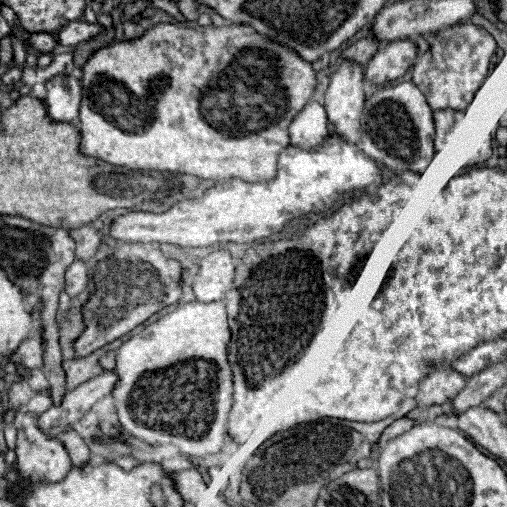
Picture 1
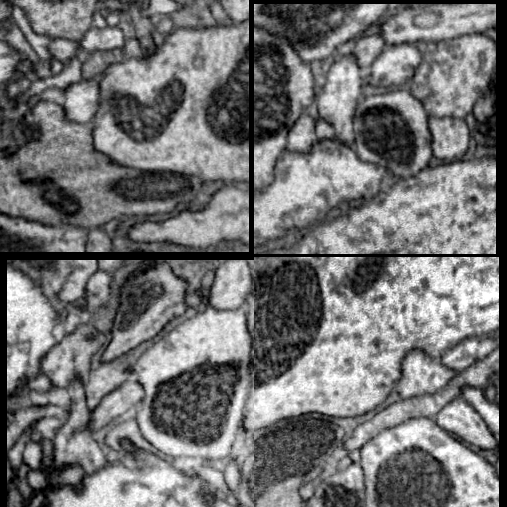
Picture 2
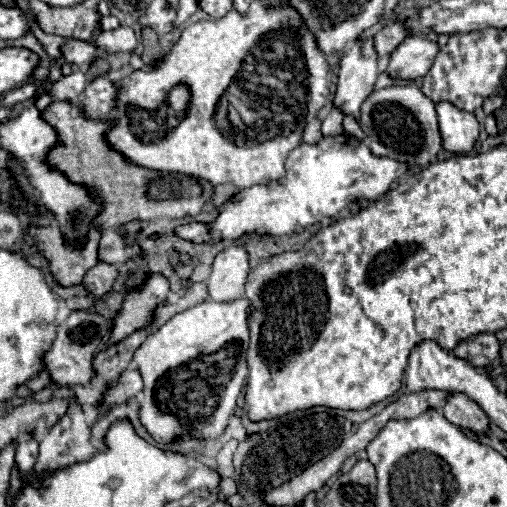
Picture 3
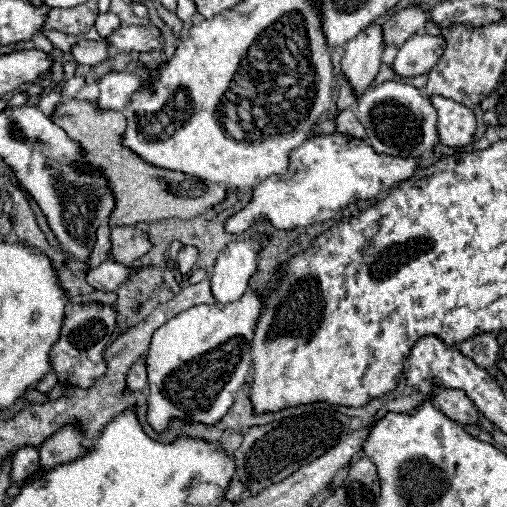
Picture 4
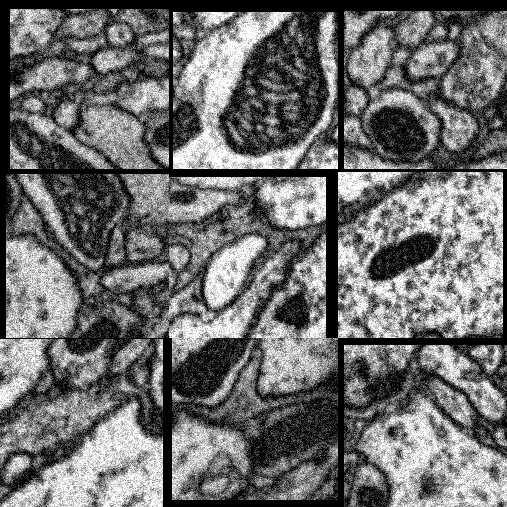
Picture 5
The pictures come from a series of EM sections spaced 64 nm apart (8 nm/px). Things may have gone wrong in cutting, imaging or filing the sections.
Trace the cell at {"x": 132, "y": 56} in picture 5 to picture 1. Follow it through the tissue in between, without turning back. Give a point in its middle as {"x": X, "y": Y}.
{"x": 44, "y": 42}

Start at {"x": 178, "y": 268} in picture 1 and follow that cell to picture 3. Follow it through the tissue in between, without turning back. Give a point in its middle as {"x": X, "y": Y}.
{"x": 139, "y": 306}

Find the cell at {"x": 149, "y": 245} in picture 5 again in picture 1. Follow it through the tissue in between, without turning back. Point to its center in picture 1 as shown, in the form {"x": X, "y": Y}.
{"x": 87, "y": 239}

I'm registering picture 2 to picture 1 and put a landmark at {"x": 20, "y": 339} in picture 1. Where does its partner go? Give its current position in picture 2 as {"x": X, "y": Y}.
{"x": 38, "y": 352}

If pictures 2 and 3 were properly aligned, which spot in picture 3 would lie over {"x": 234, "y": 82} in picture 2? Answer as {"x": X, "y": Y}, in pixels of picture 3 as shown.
{"x": 239, "y": 84}

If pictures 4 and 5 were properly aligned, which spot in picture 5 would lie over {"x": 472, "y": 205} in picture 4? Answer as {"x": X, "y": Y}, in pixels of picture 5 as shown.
{"x": 467, "y": 208}

